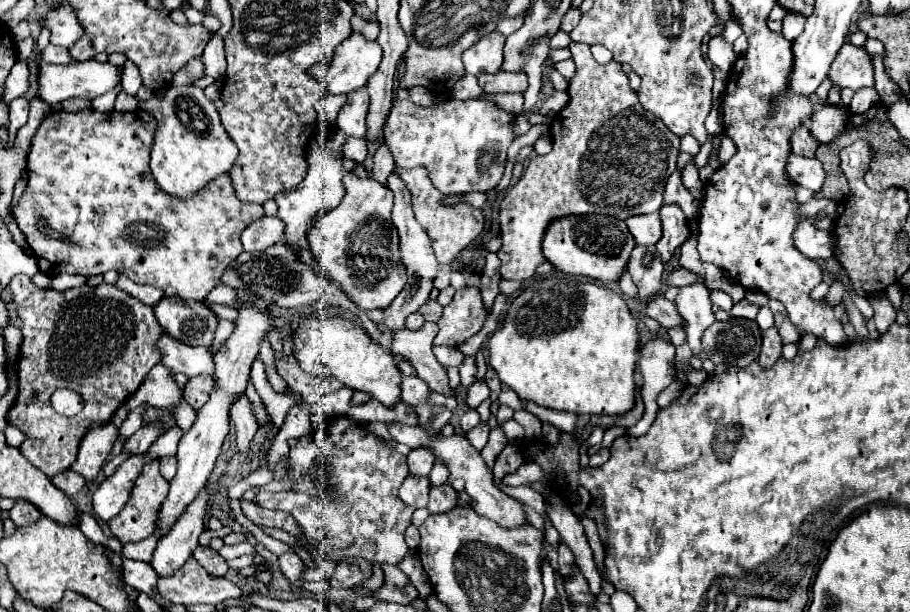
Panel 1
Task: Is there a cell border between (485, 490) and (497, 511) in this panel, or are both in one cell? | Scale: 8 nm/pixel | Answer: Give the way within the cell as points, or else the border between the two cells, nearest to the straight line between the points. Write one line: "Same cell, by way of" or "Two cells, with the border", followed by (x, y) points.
Same cell, by way of (489, 501)

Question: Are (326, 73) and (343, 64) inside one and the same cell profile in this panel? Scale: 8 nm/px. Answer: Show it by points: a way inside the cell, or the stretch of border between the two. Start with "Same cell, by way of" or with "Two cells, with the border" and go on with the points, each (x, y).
Same cell, by way of (335, 71)

